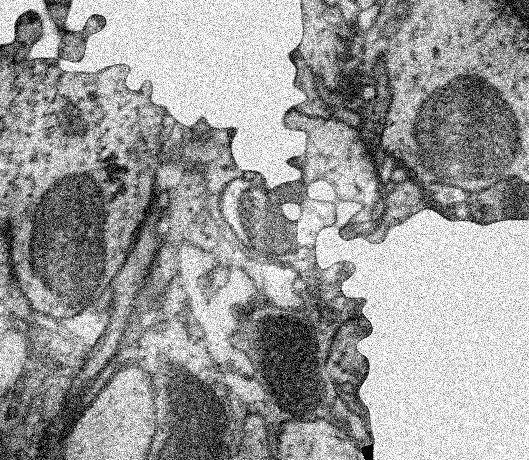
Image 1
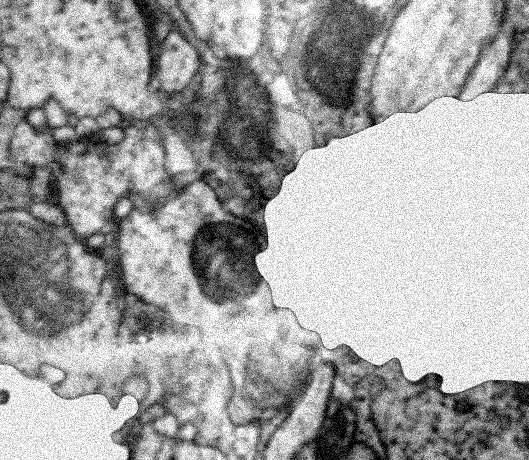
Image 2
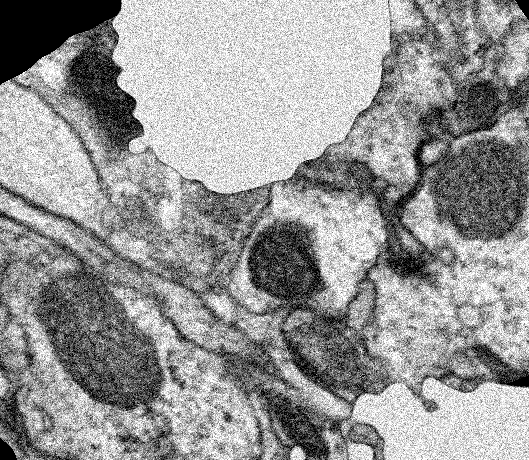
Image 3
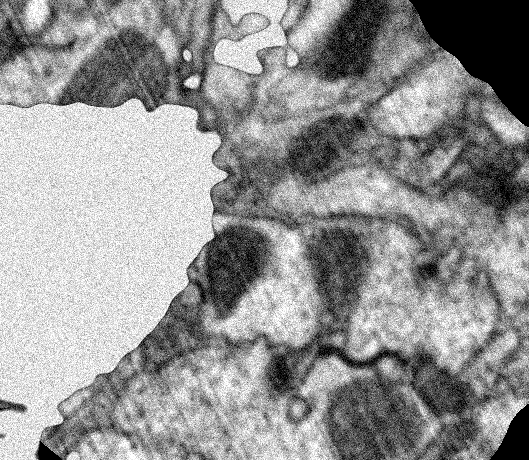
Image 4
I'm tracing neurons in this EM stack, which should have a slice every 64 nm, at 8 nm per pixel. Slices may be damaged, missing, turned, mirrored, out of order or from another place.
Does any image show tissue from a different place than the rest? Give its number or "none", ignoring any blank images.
none

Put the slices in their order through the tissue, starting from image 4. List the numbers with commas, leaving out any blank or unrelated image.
4, 3, 2, 1

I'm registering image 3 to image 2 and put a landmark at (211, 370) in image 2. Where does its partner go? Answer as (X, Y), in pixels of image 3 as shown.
(392, 327)

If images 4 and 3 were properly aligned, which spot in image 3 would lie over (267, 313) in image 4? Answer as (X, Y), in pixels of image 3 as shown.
(343, 253)

